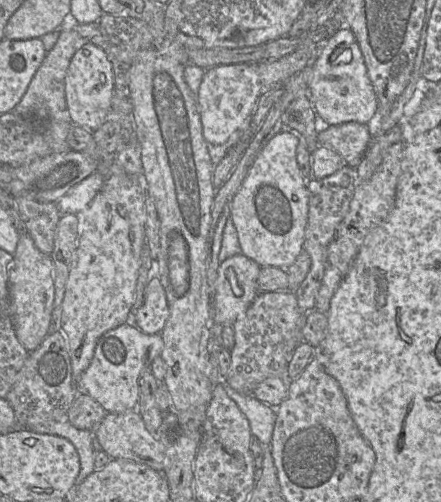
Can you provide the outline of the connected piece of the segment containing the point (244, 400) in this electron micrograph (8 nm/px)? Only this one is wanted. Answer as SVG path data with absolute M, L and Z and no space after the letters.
M222 381L227 395L238 405L249 421L251 433L263 446L270 446L276 413L272 407L252 395L244 395L235 391L226 381Z

